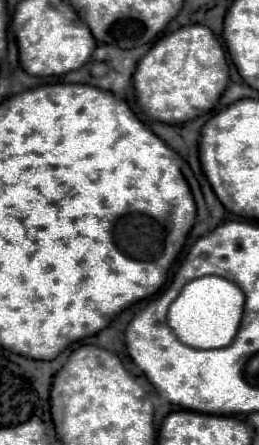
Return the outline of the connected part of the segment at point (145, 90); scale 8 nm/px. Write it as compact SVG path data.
M188 25L159 38L140 59L134 89L140 109L162 123L178 125L210 111L228 85L228 63L222 45L206 25Z

